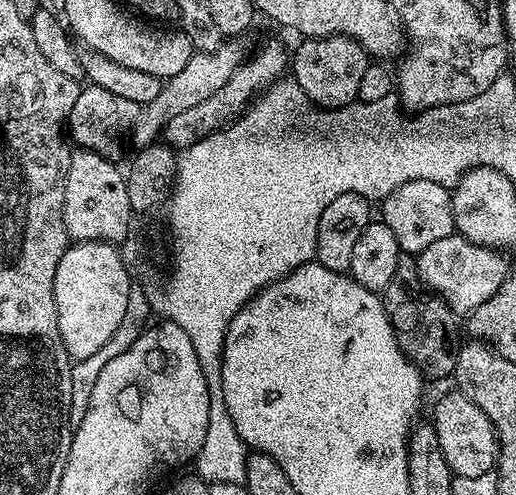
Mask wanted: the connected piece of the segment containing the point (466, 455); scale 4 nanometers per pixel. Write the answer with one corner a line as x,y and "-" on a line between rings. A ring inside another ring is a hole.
451,389
447,395
442,395
438,399
438,404
434,407
432,416
434,432
440,441
440,453
444,461
448,463
451,476
460,477
484,477
484,473
494,471
498,461
498,434
494,432
494,423
488,421
484,409
476,405
468,397
464,397
461,391

